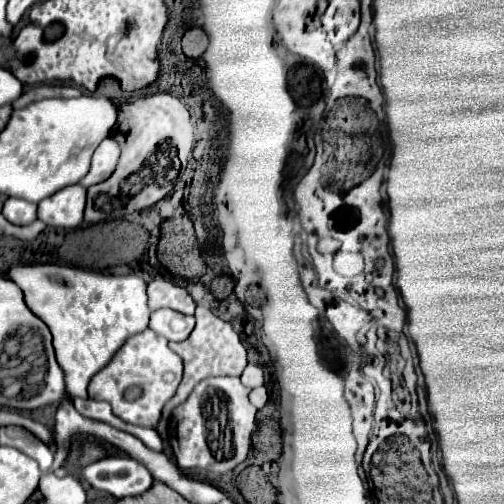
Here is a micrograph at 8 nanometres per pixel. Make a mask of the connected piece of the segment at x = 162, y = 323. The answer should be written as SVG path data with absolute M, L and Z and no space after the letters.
M158 309L150 315L148 327L168 341L184 341L194 329L194 317L186 317L170 309Z

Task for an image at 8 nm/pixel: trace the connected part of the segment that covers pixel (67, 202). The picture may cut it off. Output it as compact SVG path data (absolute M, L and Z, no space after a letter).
M70 185L50 195L50 199L42 199L38 219L50 227L64 227L66 231L78 229L84 221L84 205L86 189L82 185Z

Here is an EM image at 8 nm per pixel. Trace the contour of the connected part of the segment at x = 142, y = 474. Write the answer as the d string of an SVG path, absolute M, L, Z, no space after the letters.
M116 457L114 461L98 461L84 469L84 479L94 487L108 491L114 497L142 495L152 487L152 475L146 465L130 457Z

